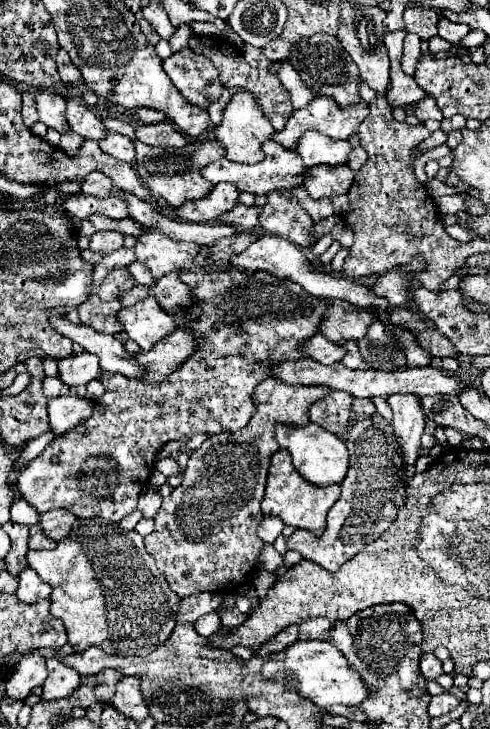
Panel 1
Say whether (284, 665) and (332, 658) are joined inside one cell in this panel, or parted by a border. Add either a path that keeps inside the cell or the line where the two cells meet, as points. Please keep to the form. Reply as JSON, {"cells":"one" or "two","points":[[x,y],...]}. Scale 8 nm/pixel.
{"cells":"one","points":[[308,663]]}

